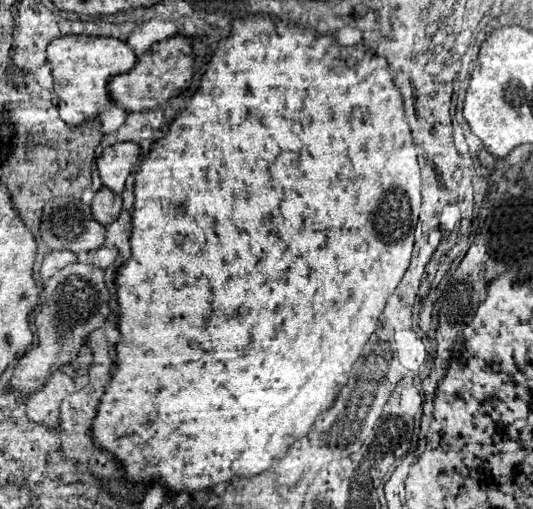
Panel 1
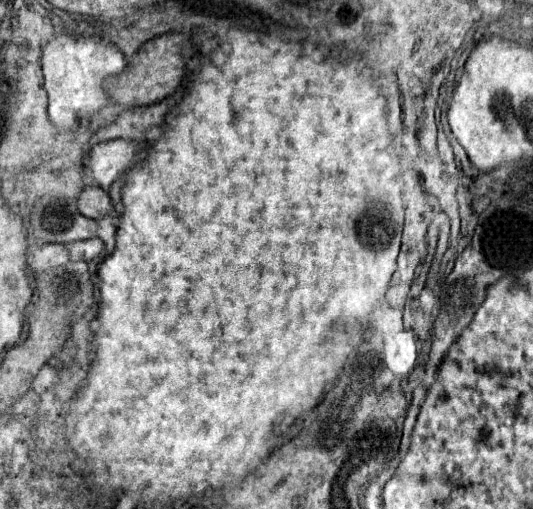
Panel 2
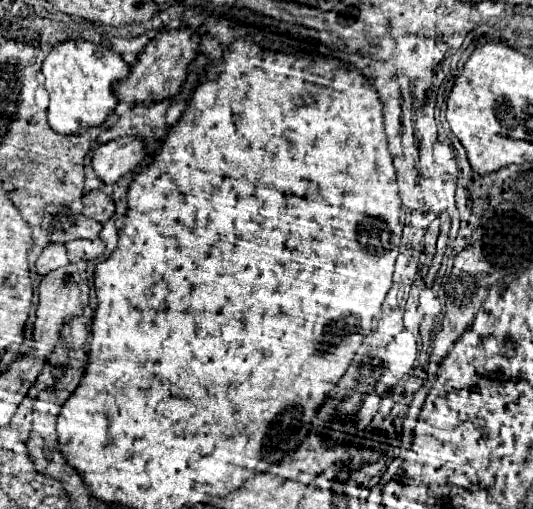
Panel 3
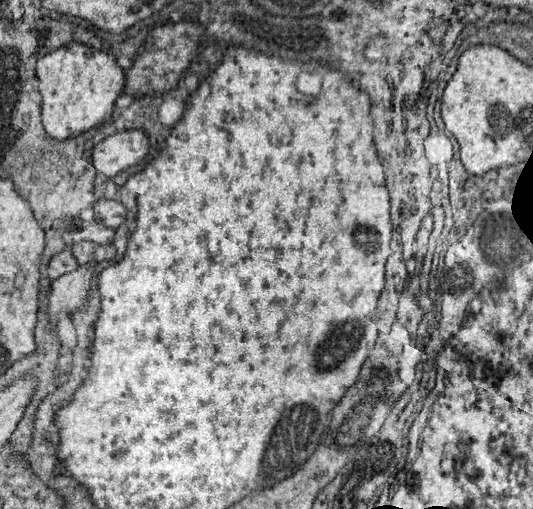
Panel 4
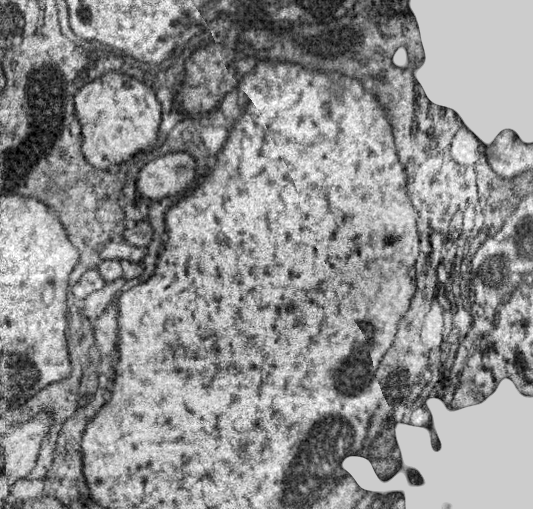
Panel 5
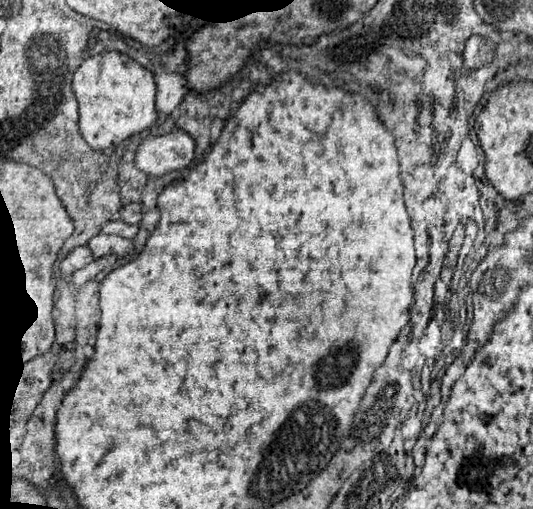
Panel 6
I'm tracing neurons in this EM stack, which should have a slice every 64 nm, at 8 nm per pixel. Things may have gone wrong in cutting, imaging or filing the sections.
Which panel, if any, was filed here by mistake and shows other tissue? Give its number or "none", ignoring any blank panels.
none

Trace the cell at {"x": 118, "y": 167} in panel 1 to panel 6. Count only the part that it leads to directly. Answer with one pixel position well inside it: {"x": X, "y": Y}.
{"x": 160, "y": 156}

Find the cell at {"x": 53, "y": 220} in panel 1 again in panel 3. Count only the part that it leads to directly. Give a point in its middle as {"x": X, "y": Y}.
{"x": 63, "y": 225}

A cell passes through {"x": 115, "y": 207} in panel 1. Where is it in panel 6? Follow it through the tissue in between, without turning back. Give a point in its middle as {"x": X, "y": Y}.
{"x": 132, "y": 213}

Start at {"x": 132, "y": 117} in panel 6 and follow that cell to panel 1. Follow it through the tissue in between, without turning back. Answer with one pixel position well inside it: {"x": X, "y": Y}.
{"x": 82, "y": 65}

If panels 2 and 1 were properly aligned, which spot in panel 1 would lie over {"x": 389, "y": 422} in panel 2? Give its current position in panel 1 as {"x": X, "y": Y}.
{"x": 406, "y": 419}

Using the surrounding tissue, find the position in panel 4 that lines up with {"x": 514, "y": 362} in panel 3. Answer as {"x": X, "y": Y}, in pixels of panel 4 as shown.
{"x": 507, "y": 358}

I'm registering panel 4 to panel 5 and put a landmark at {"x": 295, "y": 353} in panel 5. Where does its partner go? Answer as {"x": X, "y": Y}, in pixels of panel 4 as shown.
{"x": 267, "y": 339}

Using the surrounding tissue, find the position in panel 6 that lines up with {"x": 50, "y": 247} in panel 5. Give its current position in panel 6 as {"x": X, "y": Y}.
{"x": 39, "y": 218}

